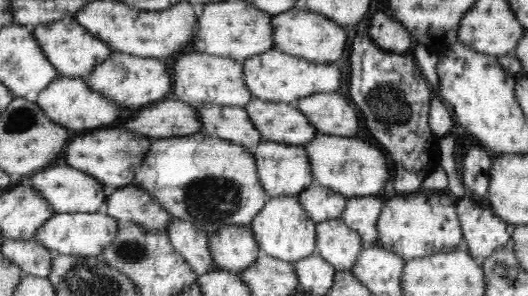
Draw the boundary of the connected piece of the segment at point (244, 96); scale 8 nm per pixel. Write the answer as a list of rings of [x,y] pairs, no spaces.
[[[189,49],[183,52],[183,56],[179,56],[179,58],[173,56],[173,62],[169,62],[169,67],[172,76],[171,91],[175,92],[175,96],[168,96],[171,99],[188,103],[193,107],[215,104],[241,108],[245,108],[245,105],[253,100],[251,91],[245,86],[243,80],[241,62]]]

